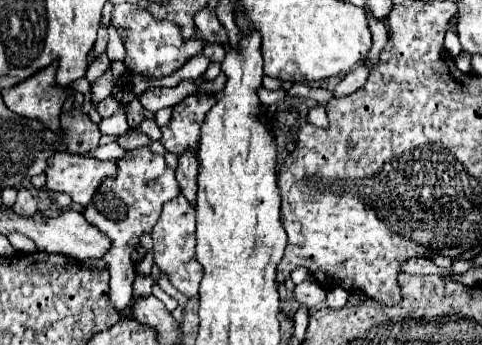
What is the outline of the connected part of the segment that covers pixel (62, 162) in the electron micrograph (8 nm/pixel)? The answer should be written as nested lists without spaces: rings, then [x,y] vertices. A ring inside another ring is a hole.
[[[58,153],[46,167],[46,189],[68,193],[74,203],[86,207],[98,187],[118,173],[116,161],[100,161],[94,157],[80,157]]]

